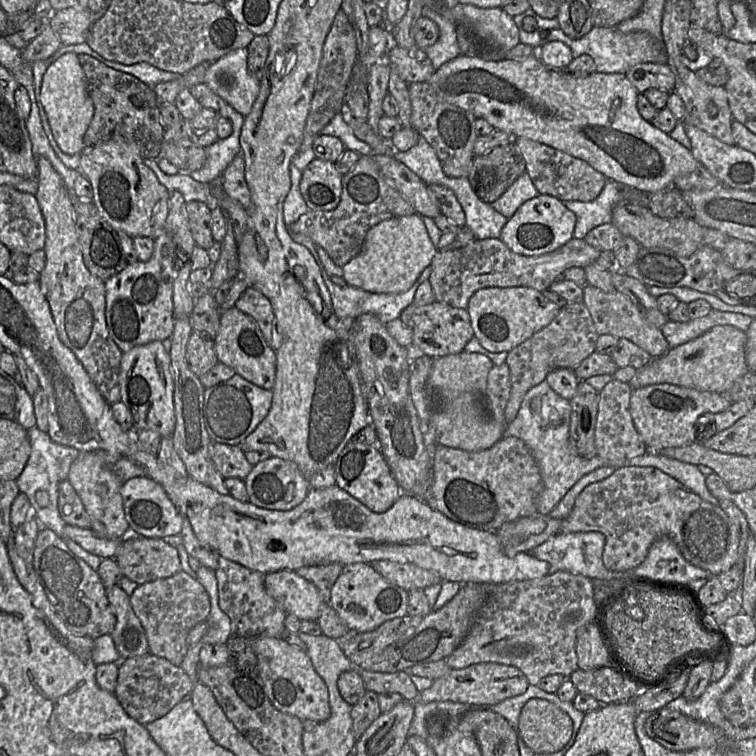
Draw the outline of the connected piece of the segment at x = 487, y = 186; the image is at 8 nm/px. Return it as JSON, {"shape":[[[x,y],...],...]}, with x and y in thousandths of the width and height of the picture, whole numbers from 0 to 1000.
{"shape":[[[676,187],[628,206],[618,235],[638,266],[652,269],[694,226],[694,212]]]}

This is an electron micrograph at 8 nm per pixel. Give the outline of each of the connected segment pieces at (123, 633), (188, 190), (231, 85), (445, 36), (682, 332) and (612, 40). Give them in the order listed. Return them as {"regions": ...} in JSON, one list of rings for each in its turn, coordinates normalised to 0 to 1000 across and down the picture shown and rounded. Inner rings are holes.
{"regions":[[[[156,772],[140,778],[140,787],[153,815],[146,840],[160,870],[197,864],[192,835],[176,808],[171,787]]],[[[189,210],[189,214],[205,229],[213,243],[225,254],[237,253],[247,269],[265,266],[272,269],[279,276],[288,274],[278,243],[263,241],[243,229],[222,231],[212,224],[205,210]]],[[[316,63],[278,83],[270,111],[323,155],[343,123],[343,106],[327,89],[327,63]]],[[[561,7],[557,20],[571,26],[581,37],[581,50],[570,61],[560,65],[578,93],[587,83],[608,73],[604,36],[585,20]]],[[[942,409],[929,421],[905,427],[884,425],[873,435],[886,460],[892,460],[930,443],[946,431],[964,430],[987,439],[996,423],[992,418],[980,414]]],[[[786,34],[779,44],[772,46],[766,52],[757,52],[751,49],[741,37],[729,38],[726,41],[720,41],[717,44],[718,52],[717,58],[729,54],[742,54],[757,67],[757,74],[759,77],[766,75],[770,71],[780,73],[788,87],[790,97],[828,97],[835,89],[845,83],[870,83],[880,85],[882,83],[882,70],[880,67],[878,56],[874,48],[874,53],[868,53],[858,44],[844,41],[836,44],[823,44],[816,36],[790,36]]]]}

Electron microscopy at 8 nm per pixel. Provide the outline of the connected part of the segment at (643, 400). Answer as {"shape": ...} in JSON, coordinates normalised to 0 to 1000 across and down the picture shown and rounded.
{"shape":[[[865,508],[837,515],[833,546],[839,563],[858,594],[910,590],[919,585],[919,558],[934,546],[952,546],[970,532],[962,521],[899,512],[889,508]]]}

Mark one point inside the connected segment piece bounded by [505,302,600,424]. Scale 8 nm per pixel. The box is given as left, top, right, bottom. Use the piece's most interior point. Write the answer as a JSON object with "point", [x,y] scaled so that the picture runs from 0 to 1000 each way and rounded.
{"point":[755,446]}

